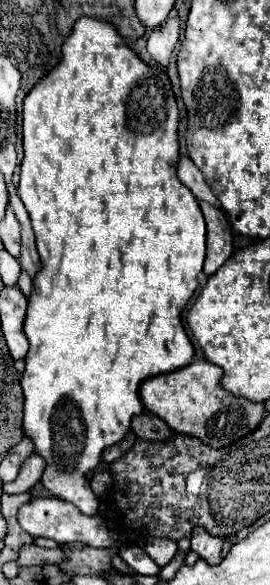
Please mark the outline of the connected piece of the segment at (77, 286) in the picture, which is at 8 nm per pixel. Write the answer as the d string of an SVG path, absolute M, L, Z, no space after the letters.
M81 16L75 22L73 36L67 36L61 46L61 60L51 72L35 84L35 88L23 100L23 150L25 158L21 164L21 182L19 182L19 196L31 216L37 250L43 262L41 272L33 280L33 294L29 298L27 320L25 320L25 334L31 342L29 354L25 358L25 372L21 378L23 394L25 394L25 416L23 416L23 430L35 442L35 452L39 452L47 460L47 468L43 472L43 486L57 498L75 504L83 514L93 516L97 512L95 494L89 486L87 472L99 466L101 452L107 446L117 444L125 438L131 428L131 418L143 412L143 404L139 400L139 384L151 376L173 372L183 368L193 360L193 346L185 334L181 324L181 312L187 306L189 298L197 290L197 274L203 268L205 260L205 220L195 196L191 190L183 186L177 178L177 162L179 162L179 110L175 102L175 94L171 92L169 76L159 70L147 66L107 24L105 20L95 20L91 16Z

